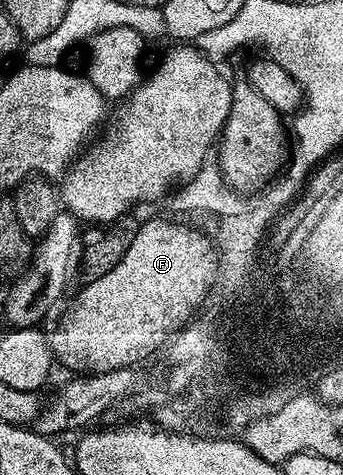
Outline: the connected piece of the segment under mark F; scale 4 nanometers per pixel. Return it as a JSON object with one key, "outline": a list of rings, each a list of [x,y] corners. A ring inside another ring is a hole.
{"outline":[[[149,219],[140,224],[138,232],[135,234],[135,239],[131,241],[127,253],[123,253],[123,261],[119,261],[119,265],[115,265],[115,269],[111,269],[111,273],[107,273],[98,279],[88,280],[84,285],[85,288],[78,293],[73,299],[73,304],[66,309],[61,315],[61,320],[57,323],[57,328],[54,331],[48,332],[49,344],[53,350],[53,358],[58,364],[61,363],[65,367],[70,367],[73,373],[92,373],[95,375],[107,373],[111,370],[119,370],[124,367],[136,368],[139,363],[143,362],[148,355],[153,355],[180,327],[188,328],[191,320],[198,314],[197,311],[205,303],[205,298],[208,297],[209,291],[214,290],[214,279],[217,275],[218,259],[217,248],[214,247],[214,242],[201,229],[196,227],[188,227],[185,223],[168,223],[165,219]]]}

